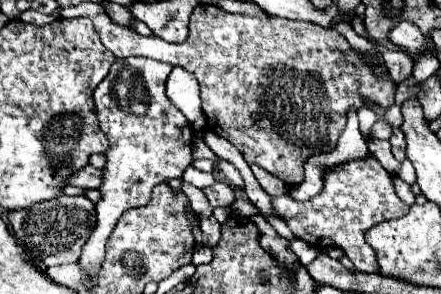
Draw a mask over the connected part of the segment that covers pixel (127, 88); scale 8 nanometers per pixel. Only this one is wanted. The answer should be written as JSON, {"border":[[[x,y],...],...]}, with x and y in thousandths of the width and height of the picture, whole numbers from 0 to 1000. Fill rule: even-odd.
{"border":[[[286,194],[263,201],[240,269],[213,303],[218,391],[227,439],[240,452],[249,500],[240,514],[245,554],[231,609],[231,677],[218,690],[222,765],[195,820],[181,874],[181,901],[204,935],[222,929],[236,881],[236,833],[249,806],[268,738],[295,704],[322,704],[340,690],[345,643],[395,602],[413,602],[417,575],[435,554],[431,486],[440,452],[426,405],[385,350],[372,289],[390,221],[331,201]]]}

